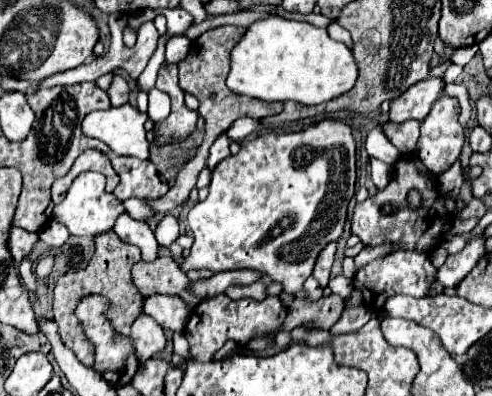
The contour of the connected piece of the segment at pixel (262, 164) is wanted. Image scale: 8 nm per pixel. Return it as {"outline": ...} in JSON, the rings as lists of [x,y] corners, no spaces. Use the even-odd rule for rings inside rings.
{"outline":[[[321,119],[299,133],[265,133],[241,143],[237,155],[223,159],[213,169],[209,197],[189,211],[187,221],[195,241],[181,269],[185,273],[193,269],[211,269],[213,273],[255,269],[283,283],[285,293],[295,295],[311,275],[319,251],[343,233],[347,205],[355,193],[355,157],[351,125],[337,119]]]}

